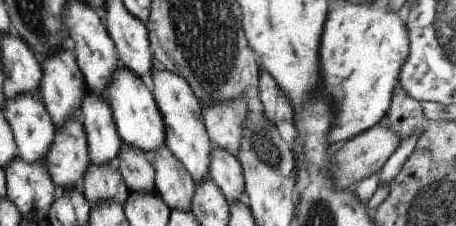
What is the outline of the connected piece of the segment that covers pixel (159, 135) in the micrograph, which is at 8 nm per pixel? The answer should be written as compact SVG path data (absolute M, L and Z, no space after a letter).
M118 62L118 67L111 73L105 87L104 99L111 109L113 122L122 146L134 146L136 149L142 149L145 156L151 159L155 149L159 148L159 145L165 144L165 133L162 118L147 83Z

